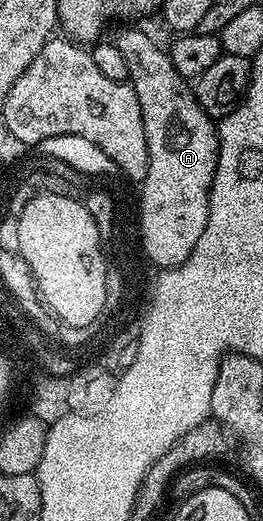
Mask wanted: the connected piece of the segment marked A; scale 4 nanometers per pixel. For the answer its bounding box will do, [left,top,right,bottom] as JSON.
[110,28,220,268]

